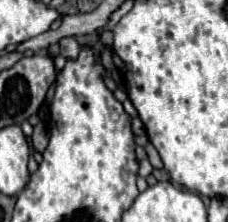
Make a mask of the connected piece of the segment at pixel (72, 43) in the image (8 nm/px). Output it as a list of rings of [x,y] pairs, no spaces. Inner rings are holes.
[[[62,37],[60,39],[60,55],[64,55],[66,59],[76,59],[80,53],[80,45],[74,37]]]

